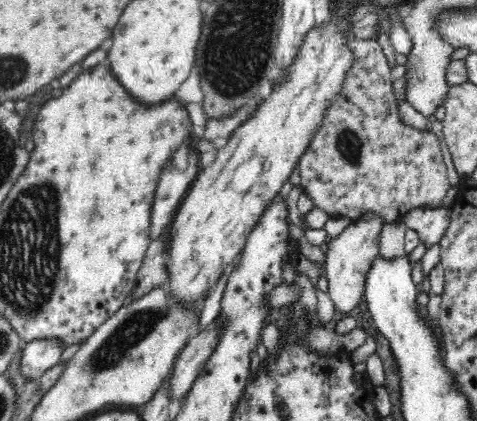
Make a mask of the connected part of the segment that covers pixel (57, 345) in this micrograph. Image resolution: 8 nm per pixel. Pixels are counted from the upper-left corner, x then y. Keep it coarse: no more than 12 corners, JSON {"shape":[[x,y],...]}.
{"shape":[[34,340],[19,350],[22,378],[37,381],[59,363],[62,343]]}

